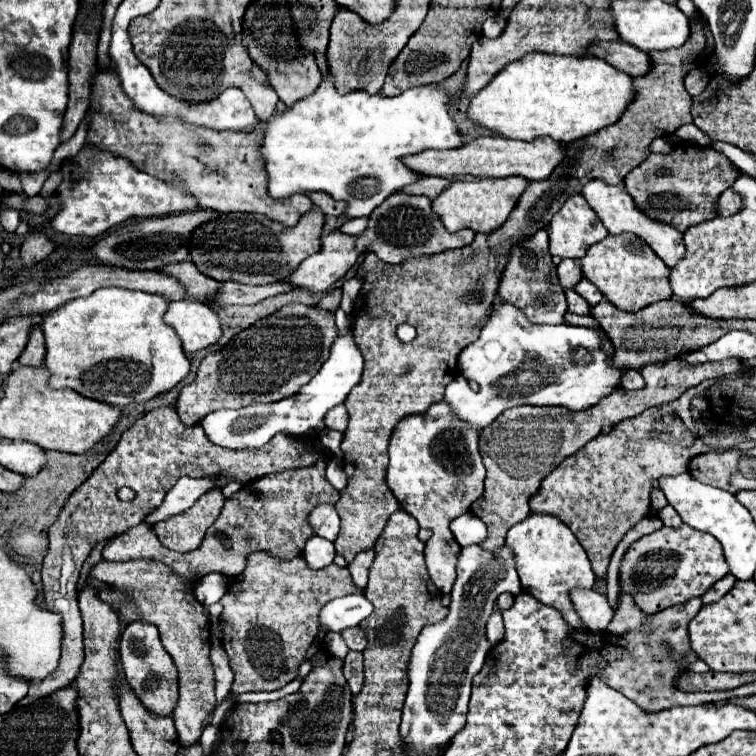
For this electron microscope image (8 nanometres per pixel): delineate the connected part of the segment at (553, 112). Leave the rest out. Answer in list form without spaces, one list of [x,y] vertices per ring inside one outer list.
[[[526,54],[524,58],[508,64],[502,72],[498,72],[488,86],[484,86],[470,102],[468,118],[476,124],[482,124],[490,130],[496,130],[500,136],[516,138],[532,142],[540,136],[550,136],[558,142],[572,142],[582,136],[590,136],[624,114],[628,104],[634,100],[634,84],[632,76],[616,70],[608,62],[596,56],[560,56],[560,54]]]

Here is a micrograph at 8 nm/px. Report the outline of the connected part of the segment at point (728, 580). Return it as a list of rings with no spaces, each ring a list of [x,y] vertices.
[[[728,574],[728,576],[724,576],[722,580],[718,580],[704,596],[702,596],[702,604],[706,606],[706,604],[712,604],[712,602],[716,602],[716,600],[720,600],[732,586],[734,586],[734,582],[736,582],[736,578],[732,576],[732,574]]]

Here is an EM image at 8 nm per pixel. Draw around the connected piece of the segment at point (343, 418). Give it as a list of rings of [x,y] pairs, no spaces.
[[[340,404],[340,406],[332,408],[332,410],[326,414],[324,422],[326,422],[326,426],[328,426],[330,430],[344,432],[344,430],[346,430],[346,424],[348,424],[348,412],[346,412],[344,404]]]

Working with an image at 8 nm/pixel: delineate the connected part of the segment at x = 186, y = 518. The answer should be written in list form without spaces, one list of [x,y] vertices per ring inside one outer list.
[[[208,490],[188,512],[158,522],[154,526],[154,532],[166,548],[176,552],[192,552],[202,544],[206,530],[220,516],[222,506],[222,490]]]

